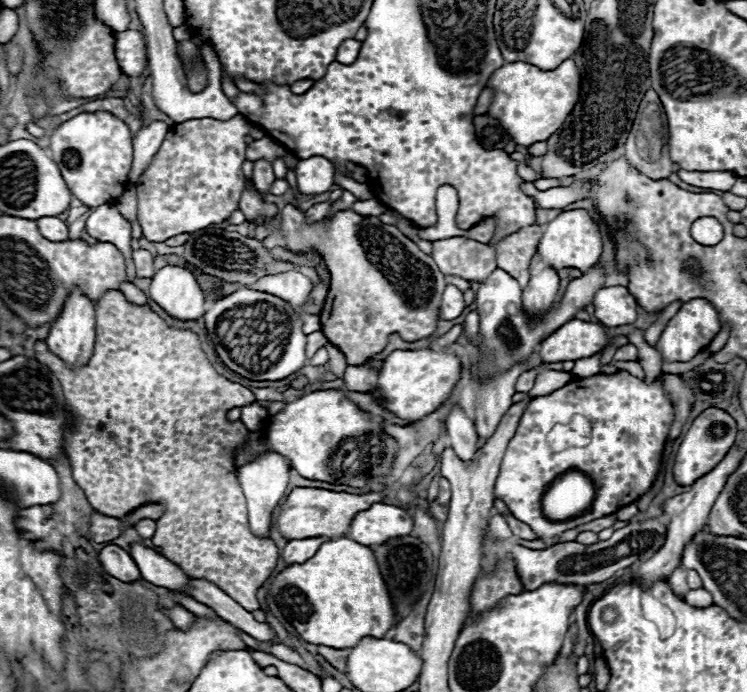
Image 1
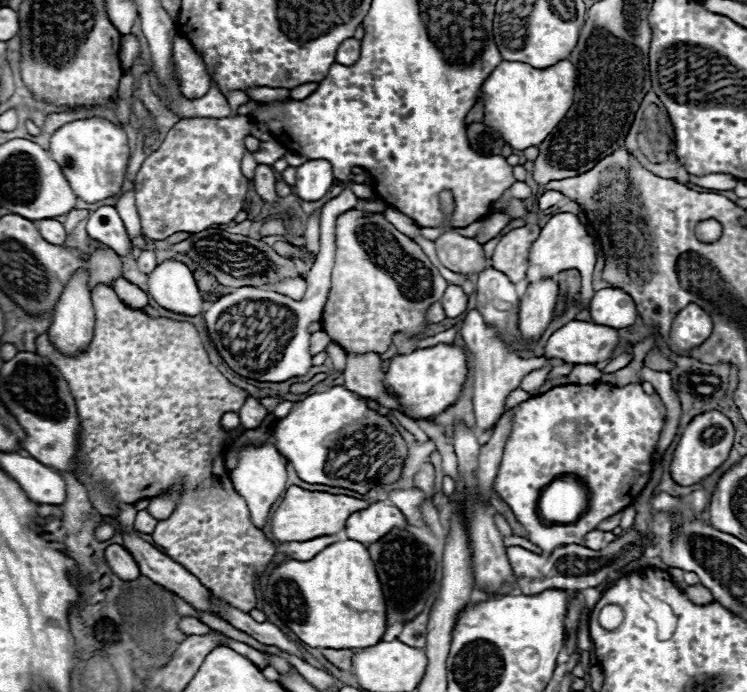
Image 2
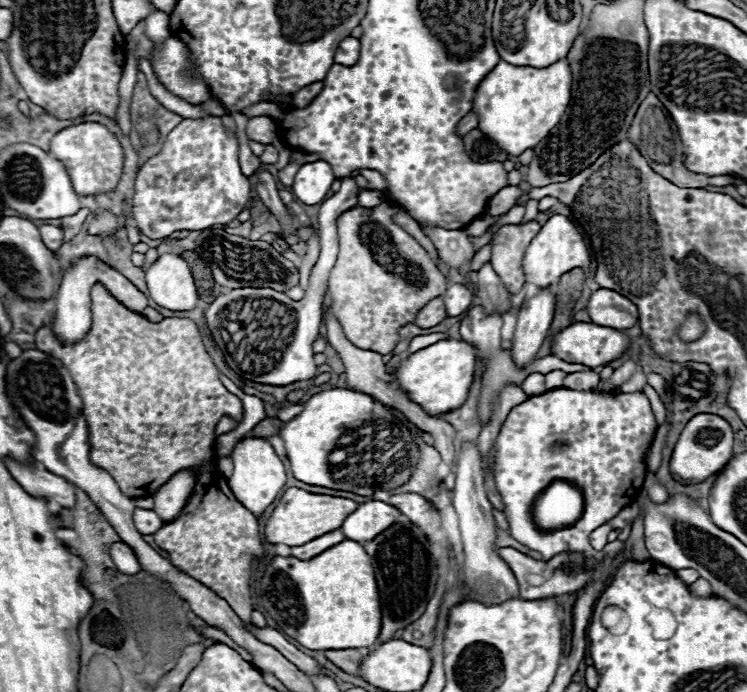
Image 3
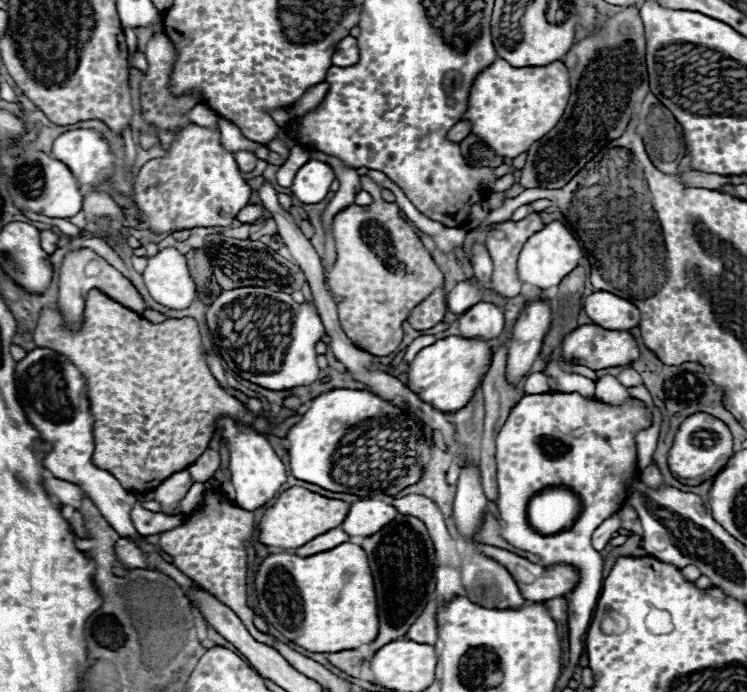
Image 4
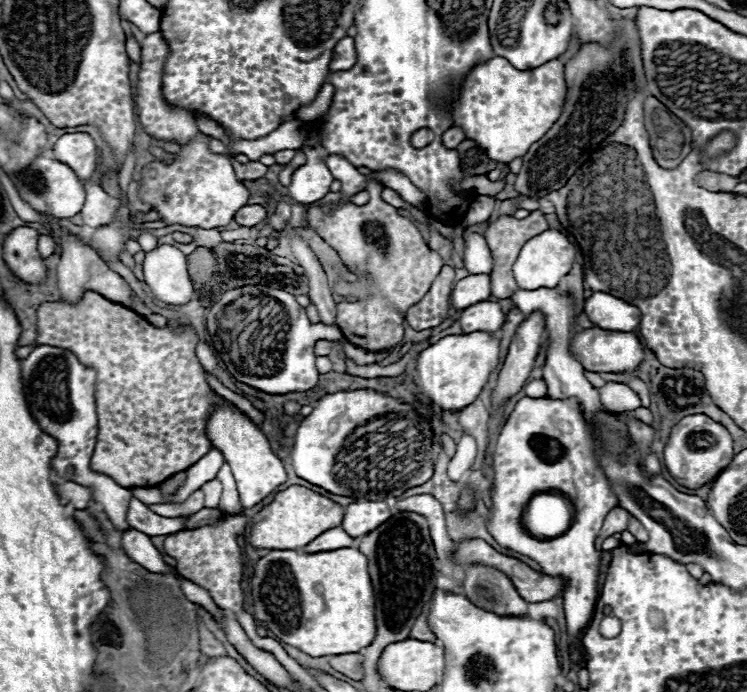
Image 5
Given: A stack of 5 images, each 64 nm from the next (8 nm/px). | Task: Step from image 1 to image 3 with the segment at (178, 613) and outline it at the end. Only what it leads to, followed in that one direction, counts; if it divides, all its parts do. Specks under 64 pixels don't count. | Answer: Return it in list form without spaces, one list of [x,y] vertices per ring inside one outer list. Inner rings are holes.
[[[208,626],[208,628],[204,628],[202,630],[202,634],[206,636],[206,638],[214,638],[214,640],[218,640],[218,642],[222,642],[222,644],[228,644],[230,648],[234,648],[236,652],[240,652],[240,656],[244,658],[244,660],[252,660],[252,656],[248,656],[248,652],[244,652],[244,648],[240,648],[236,642],[232,642],[228,636],[224,636],[224,632],[220,632],[218,628],[212,628],[212,626]]]

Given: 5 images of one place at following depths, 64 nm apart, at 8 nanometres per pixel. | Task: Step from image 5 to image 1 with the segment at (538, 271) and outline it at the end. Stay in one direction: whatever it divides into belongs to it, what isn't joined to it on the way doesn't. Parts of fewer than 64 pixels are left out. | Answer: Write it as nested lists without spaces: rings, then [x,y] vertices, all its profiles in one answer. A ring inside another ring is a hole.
[[[566,210],[562,214],[558,214],[544,230],[538,246],[536,246],[536,254],[540,256],[540,260],[554,270],[560,268],[578,268],[580,272],[588,272],[594,264],[598,262],[603,250],[604,231],[600,216],[595,211],[588,210]]]

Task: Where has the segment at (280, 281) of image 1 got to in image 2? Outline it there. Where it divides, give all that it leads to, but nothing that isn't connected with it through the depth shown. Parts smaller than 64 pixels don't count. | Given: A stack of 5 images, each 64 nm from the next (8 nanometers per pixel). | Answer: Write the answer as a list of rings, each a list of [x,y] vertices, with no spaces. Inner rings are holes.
[[[302,278],[282,280],[280,284],[276,284],[276,286],[268,286],[268,288],[274,290],[274,292],[280,292],[280,294],[292,298],[292,300],[300,300],[300,298],[304,296],[304,292],[306,292],[306,280],[302,280]]]

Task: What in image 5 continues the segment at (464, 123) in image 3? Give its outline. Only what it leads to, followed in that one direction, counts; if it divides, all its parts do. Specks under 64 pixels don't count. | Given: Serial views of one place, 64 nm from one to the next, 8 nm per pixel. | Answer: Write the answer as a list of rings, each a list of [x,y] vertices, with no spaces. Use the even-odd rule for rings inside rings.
[[[450,128],[450,130],[446,130],[446,132],[442,134],[442,144],[452,150],[452,148],[456,148],[464,138],[466,138],[466,136],[464,136],[464,130],[462,130],[462,128]]]

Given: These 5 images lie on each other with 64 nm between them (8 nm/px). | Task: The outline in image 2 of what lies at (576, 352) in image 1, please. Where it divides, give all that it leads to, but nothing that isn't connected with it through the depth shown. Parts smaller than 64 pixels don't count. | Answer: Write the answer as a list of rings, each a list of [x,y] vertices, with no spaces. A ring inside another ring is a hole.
[[[572,320],[550,336],[544,356],[560,358],[572,364],[598,364],[612,358],[616,346],[616,328]]]

